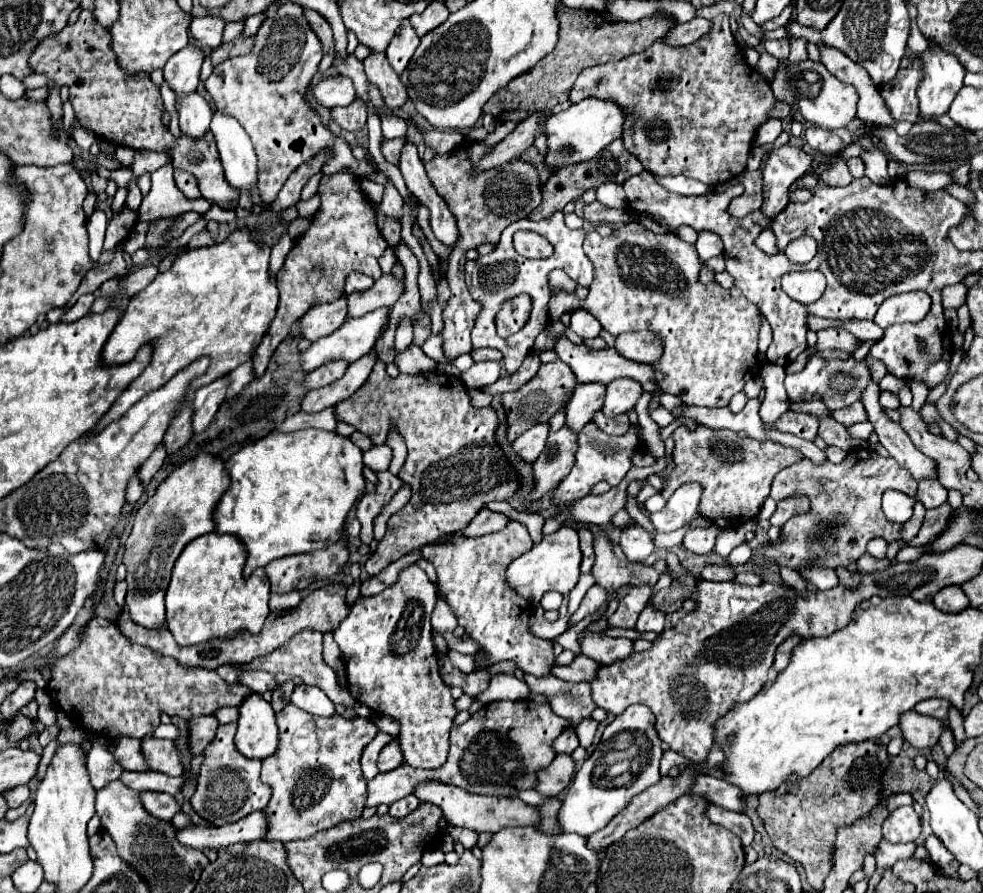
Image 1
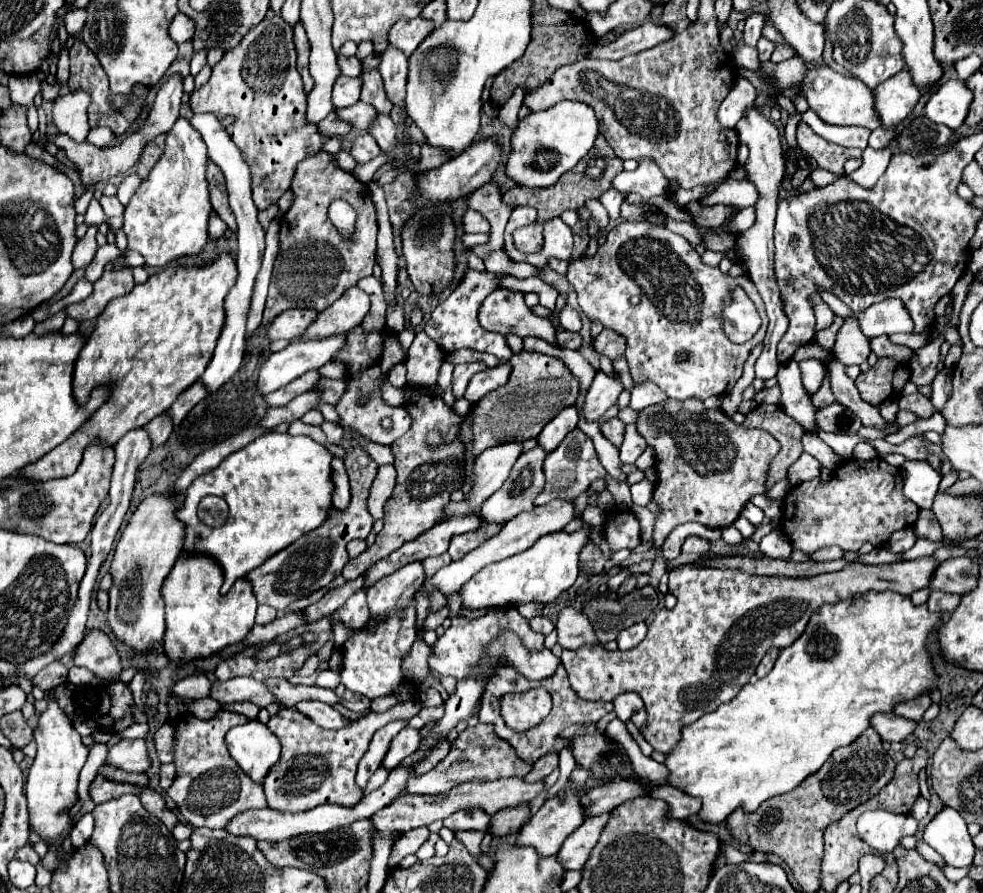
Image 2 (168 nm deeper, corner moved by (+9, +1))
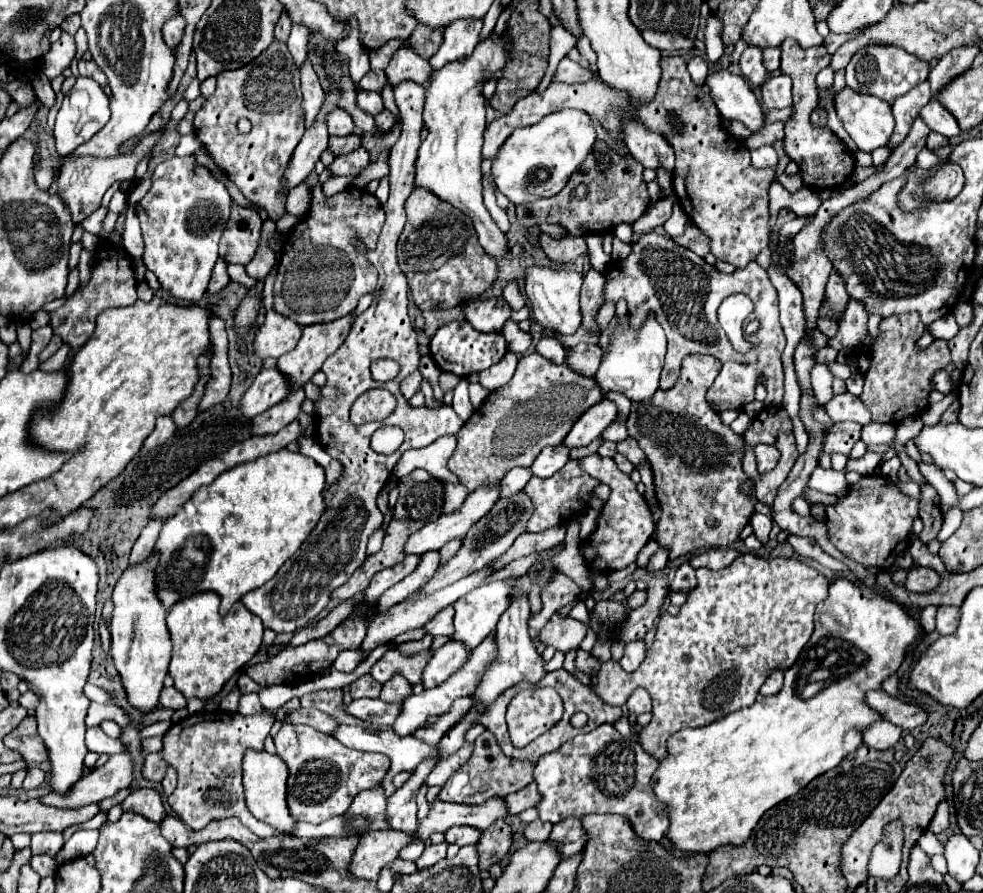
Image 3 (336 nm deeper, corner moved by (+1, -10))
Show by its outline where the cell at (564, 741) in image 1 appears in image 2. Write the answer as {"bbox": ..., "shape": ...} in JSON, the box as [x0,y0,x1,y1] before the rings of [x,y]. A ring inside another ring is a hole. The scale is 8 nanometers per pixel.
{"bbox":[524,751,558,783],"shape":[[[554,751],[554,753],[544,755],[538,763],[534,763],[532,769],[530,769],[530,773],[524,777],[524,781],[526,781],[526,783],[538,783],[538,781],[546,779],[556,767],[558,767],[558,755],[556,755],[556,751]]]}

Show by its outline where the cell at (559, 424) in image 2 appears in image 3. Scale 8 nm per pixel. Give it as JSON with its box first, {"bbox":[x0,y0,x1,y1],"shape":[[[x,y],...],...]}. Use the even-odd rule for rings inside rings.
{"bbox":[532,444,570,478],"shape":[[[564,444],[558,446],[548,446],[546,450],[542,450],[542,454],[538,454],[538,458],[534,460],[532,474],[538,478],[550,478],[552,474],[556,474],[568,460],[570,450],[566,450]]]}

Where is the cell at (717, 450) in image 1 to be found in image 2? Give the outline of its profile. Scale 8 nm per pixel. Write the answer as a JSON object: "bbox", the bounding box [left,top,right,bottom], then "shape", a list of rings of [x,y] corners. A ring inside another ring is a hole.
{"bbox":[636,399,778,547],"shape":[[[666,399],[664,403],[640,409],[636,419],[636,429],[646,439],[646,443],[652,445],[656,453],[654,501],[658,503],[662,513],[656,517],[654,523],[654,535],[652,535],[654,547],[662,547],[670,531],[680,523],[696,521],[710,529],[724,529],[732,525],[738,519],[744,505],[754,495],[766,491],[762,487],[762,483],[766,483],[766,467],[770,465],[770,459],[774,459],[774,455],[778,453],[778,441],[768,431],[746,429],[734,423],[720,409],[706,409],[700,399],[686,399],[686,401]]]}

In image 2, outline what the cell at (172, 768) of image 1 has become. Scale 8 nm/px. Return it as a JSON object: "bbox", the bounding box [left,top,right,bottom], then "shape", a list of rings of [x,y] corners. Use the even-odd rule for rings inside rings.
{"bbox":[106,739,150,771],"shape":[[[144,739],[118,741],[114,747],[110,747],[106,765],[122,771],[146,771],[150,767],[150,759],[146,755]]]}

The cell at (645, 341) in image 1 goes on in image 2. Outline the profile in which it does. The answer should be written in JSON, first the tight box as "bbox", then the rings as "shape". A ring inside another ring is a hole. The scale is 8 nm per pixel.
{"bbox":[592,329,626,361],"shape":[[[604,329],[600,335],[596,335],[596,337],[592,339],[594,351],[600,353],[600,355],[610,357],[612,361],[626,351],[624,345],[626,345],[626,339],[622,339],[622,335],[618,335],[618,333],[612,331],[612,329]]]}

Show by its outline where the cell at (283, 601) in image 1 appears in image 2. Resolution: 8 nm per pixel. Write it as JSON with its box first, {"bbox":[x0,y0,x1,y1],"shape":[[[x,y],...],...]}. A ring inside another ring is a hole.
{"bbox":[256,605,276,625],"shape":[[[258,605],[258,615],[256,615],[256,623],[258,625],[266,625],[266,623],[272,623],[276,619],[276,611],[272,607],[266,607],[266,605]]]}

